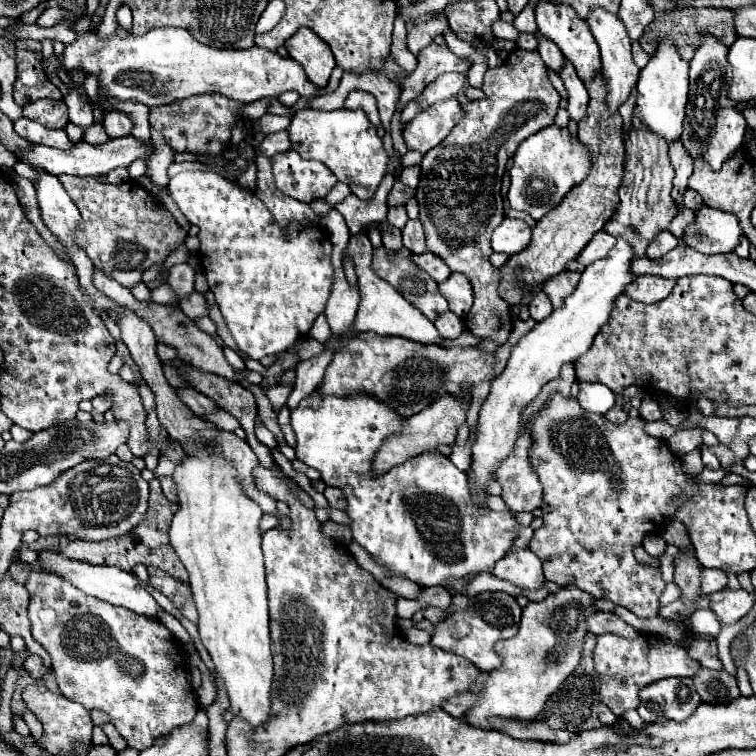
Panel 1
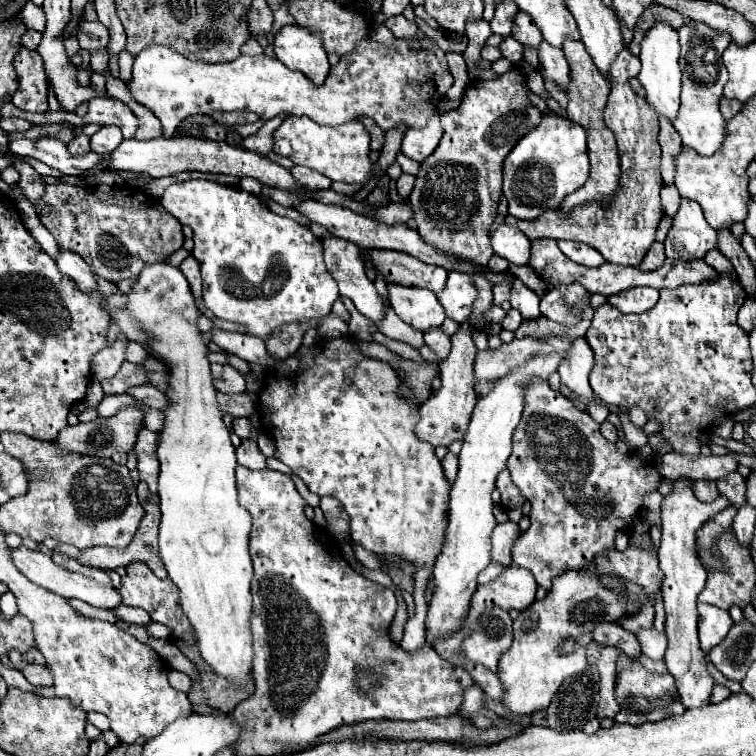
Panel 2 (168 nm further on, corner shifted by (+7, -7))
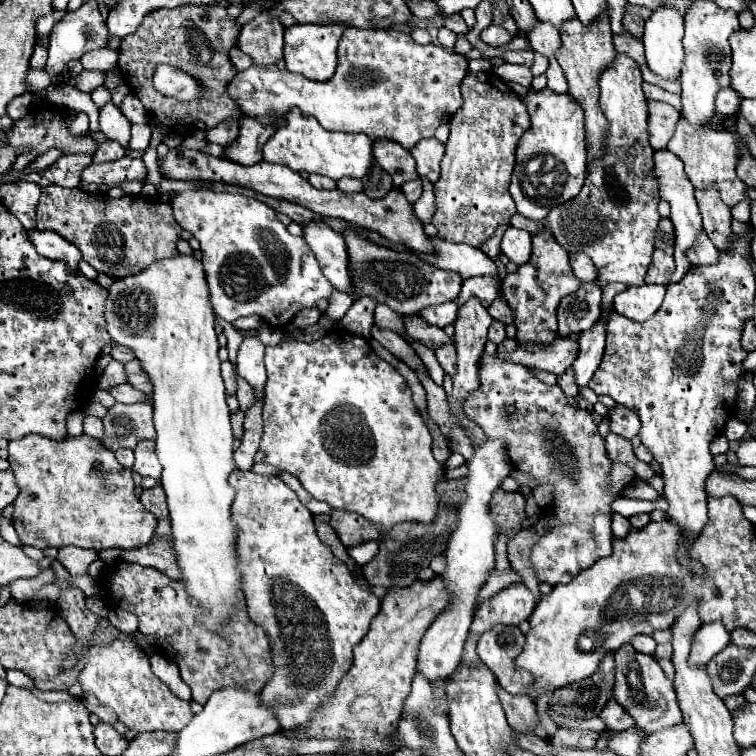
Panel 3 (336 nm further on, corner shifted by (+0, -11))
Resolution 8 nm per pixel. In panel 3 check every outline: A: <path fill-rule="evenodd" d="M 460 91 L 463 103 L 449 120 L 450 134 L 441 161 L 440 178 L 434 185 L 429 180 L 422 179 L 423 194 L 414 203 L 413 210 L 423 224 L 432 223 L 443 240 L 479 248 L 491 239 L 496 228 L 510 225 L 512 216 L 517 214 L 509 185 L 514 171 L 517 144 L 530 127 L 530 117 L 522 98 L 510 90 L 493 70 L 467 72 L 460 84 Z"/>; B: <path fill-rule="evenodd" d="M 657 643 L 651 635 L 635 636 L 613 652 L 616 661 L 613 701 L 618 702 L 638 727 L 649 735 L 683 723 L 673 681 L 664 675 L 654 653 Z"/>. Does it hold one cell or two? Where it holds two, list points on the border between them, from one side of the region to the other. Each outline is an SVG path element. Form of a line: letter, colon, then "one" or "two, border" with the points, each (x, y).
A: two, border (433, 185), (435, 211), (432, 222)
B: two, border (628, 643), (642, 653), (653, 655)

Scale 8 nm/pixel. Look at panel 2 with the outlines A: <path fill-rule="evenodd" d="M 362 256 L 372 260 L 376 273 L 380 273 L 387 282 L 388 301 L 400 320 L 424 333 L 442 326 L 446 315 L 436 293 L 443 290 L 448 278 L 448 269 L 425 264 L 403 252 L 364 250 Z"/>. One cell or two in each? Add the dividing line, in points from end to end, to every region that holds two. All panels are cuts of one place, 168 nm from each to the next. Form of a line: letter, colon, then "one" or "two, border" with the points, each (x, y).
A: two, border (387, 283), (393, 280), (402, 284), (426, 287), (435, 293)

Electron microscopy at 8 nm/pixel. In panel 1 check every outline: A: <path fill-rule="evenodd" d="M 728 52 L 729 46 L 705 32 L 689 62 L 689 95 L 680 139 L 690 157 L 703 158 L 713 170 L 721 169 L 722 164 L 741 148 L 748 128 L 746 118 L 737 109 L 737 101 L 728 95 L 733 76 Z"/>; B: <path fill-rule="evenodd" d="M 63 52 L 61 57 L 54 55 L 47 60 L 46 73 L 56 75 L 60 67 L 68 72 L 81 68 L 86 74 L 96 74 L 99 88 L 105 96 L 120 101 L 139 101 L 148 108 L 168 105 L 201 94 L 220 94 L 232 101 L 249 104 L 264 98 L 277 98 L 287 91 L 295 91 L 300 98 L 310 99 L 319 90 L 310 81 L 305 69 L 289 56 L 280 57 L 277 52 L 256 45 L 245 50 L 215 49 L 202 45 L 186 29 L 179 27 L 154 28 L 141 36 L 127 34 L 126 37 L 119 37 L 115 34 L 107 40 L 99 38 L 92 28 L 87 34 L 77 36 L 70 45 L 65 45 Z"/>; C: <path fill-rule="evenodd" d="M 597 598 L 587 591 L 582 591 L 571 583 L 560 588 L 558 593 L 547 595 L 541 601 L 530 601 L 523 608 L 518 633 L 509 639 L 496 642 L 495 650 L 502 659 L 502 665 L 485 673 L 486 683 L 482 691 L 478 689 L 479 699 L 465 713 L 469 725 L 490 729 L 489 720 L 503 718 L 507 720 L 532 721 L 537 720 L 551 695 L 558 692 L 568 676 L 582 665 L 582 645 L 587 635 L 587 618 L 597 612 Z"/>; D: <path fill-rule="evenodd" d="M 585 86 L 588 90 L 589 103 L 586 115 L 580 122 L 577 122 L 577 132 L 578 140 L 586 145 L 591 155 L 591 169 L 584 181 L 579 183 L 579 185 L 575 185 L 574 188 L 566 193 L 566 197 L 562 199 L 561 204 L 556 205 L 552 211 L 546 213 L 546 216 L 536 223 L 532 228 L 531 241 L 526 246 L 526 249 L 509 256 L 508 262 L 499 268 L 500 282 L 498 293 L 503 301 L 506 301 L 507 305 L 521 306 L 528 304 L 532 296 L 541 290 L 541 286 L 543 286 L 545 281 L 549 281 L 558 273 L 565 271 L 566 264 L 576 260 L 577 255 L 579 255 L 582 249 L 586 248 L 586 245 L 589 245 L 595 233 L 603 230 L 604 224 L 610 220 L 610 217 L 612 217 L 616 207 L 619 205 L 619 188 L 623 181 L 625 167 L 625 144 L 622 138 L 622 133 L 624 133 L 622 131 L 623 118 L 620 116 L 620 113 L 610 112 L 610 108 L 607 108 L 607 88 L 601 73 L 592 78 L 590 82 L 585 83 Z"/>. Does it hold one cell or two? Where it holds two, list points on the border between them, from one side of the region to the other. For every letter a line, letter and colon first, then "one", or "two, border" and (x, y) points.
A: one
B: one
C: one
D: one

